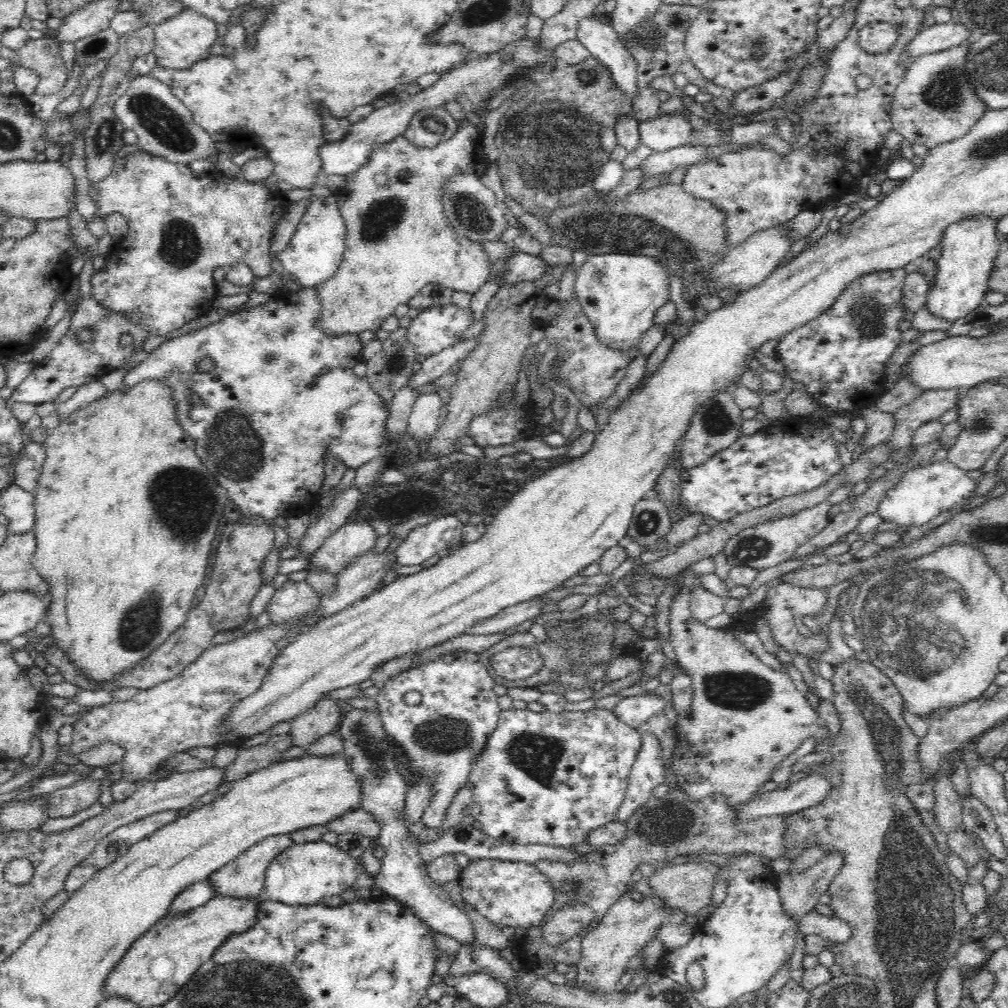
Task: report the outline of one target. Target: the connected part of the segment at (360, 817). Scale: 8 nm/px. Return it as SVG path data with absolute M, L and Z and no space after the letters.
M360 808L346 811L344 815L326 823L325 827L338 835L360 834L373 840L378 838L381 831L381 826L373 819L373 816Z

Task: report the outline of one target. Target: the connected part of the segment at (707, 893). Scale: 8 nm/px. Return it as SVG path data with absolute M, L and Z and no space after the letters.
M689 861L676 865L662 864L656 867L654 873L648 878L648 883L654 895L664 901L666 907L679 910L681 915L690 916L710 904L718 873L719 866L706 861L699 863Z

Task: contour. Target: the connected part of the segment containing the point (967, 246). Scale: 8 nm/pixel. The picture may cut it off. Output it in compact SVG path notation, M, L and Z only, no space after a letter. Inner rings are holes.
M979 215L965 219L946 228L940 242L941 257L937 260L938 274L930 287L925 307L936 318L956 321L984 303L994 261L996 260L999 240L996 239L998 221Z

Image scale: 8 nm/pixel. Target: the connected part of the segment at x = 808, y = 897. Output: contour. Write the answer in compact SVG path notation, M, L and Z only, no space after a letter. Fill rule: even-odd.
M839 852L826 854L804 872L777 874L777 888L783 910L793 920L801 918L819 904L819 897L827 893L835 874L841 870L843 856Z

